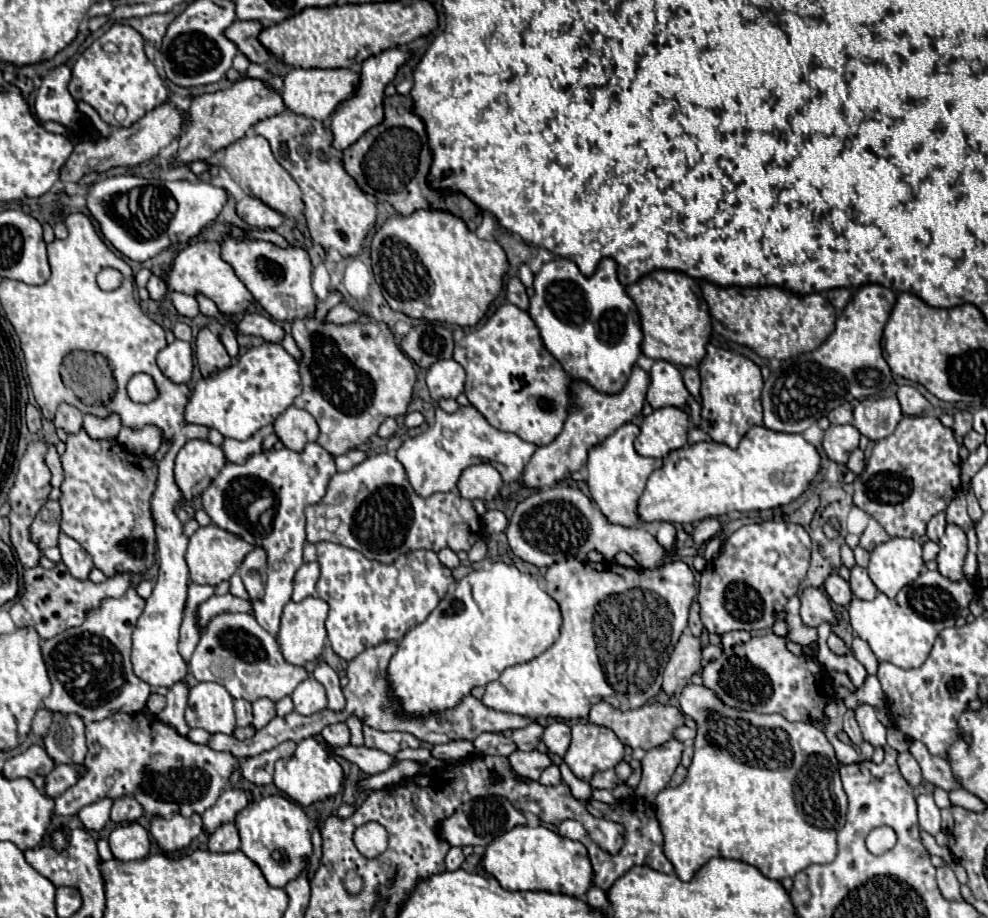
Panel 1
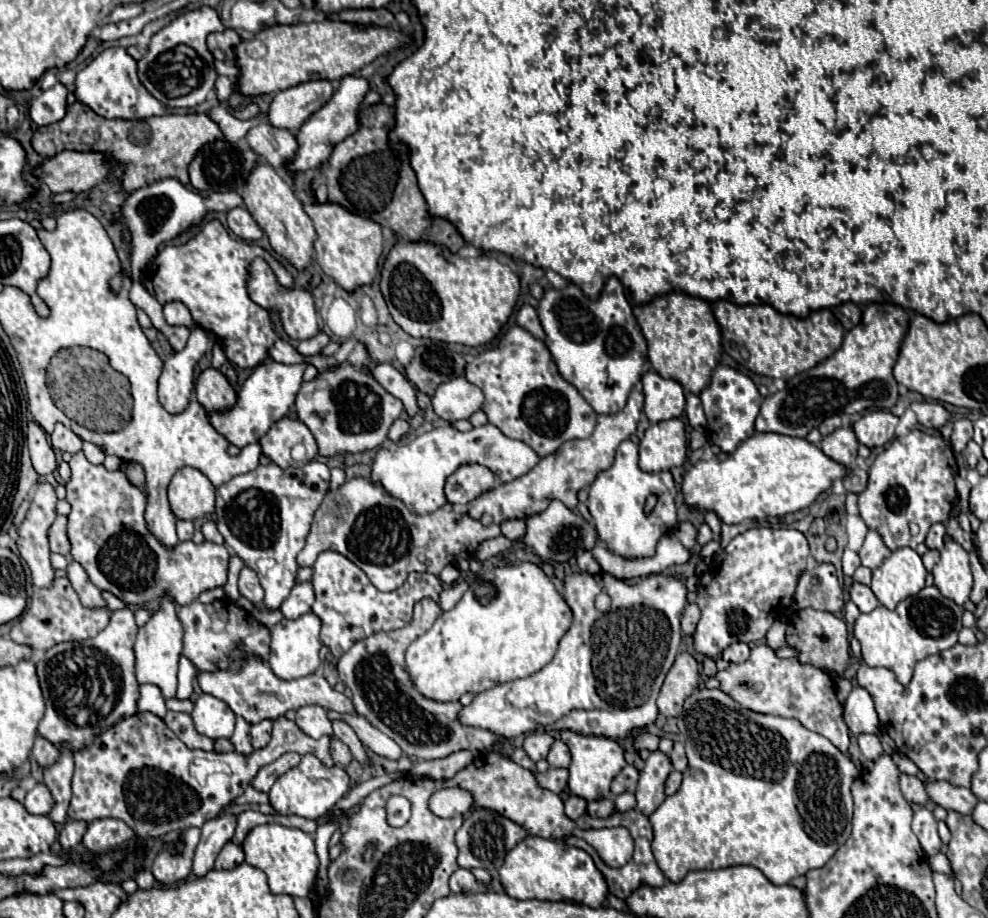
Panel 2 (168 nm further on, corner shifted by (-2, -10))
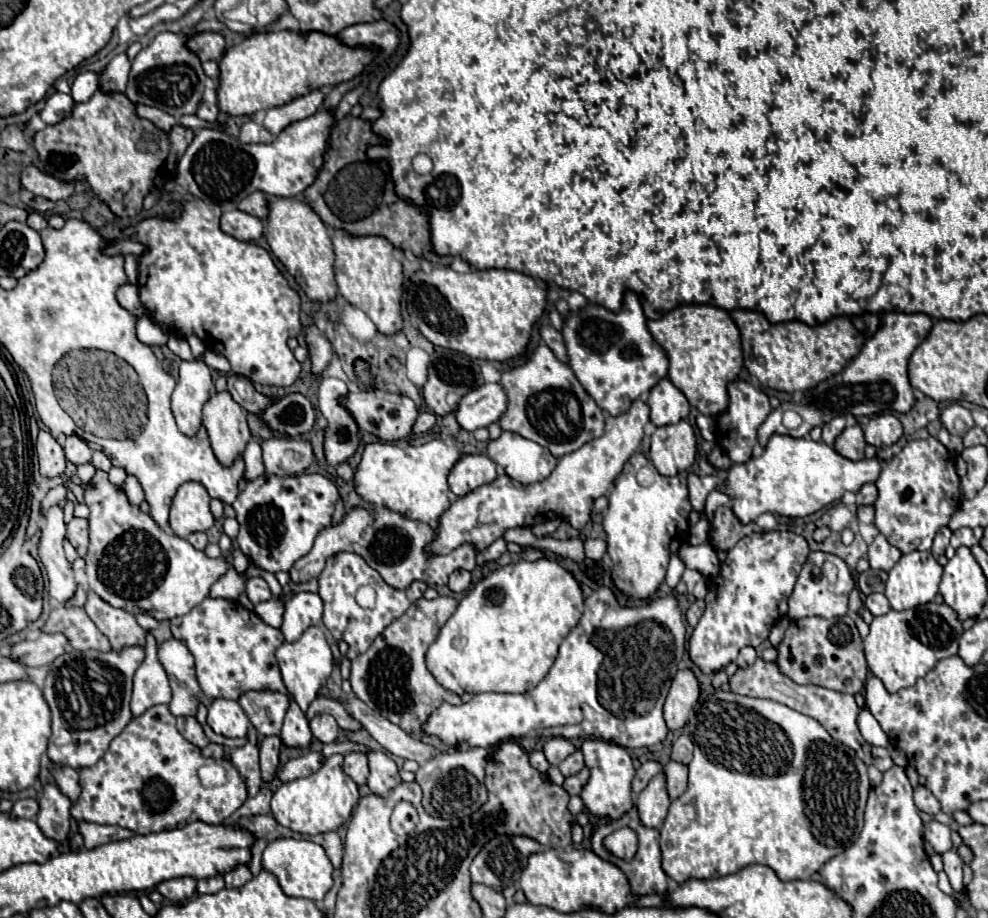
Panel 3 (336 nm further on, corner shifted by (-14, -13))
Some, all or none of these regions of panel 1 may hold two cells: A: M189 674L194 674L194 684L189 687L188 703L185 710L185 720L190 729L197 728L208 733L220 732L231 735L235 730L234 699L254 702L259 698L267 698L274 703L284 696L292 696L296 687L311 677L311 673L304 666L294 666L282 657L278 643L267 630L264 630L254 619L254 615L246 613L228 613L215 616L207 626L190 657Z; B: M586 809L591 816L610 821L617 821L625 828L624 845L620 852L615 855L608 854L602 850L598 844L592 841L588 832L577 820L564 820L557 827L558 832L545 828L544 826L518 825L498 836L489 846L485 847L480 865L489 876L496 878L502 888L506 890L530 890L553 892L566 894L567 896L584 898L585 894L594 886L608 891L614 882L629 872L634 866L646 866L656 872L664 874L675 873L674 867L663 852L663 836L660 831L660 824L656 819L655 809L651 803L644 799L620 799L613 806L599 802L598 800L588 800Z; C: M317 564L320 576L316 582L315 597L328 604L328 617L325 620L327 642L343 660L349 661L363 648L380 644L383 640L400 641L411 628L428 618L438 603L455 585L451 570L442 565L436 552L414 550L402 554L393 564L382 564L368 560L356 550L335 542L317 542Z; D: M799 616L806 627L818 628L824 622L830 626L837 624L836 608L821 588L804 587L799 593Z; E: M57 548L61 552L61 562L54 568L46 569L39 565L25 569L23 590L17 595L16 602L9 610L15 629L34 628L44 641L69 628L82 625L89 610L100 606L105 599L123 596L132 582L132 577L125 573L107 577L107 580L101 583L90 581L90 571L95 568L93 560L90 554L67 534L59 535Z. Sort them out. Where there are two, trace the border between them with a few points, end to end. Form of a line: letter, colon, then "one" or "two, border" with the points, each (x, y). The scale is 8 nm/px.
A: two, border (194, 682), (216, 681), (234, 698)
B: two, border (556, 833), (575, 839), (586, 848), (593, 871), (593, 884)
C: one
D: one
E: two, border (61, 560), (69, 573), (75, 578), (88, 580)

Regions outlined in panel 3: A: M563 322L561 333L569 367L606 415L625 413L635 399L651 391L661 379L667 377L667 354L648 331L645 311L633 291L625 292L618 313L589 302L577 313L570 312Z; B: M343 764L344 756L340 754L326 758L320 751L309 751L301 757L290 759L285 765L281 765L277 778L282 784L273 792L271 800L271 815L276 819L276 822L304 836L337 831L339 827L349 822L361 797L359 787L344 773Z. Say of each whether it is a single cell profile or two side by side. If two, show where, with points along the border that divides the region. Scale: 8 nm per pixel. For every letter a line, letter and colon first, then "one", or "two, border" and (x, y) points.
A: one
B: two, border (327, 758), (318, 770), (306, 776), (282, 783)

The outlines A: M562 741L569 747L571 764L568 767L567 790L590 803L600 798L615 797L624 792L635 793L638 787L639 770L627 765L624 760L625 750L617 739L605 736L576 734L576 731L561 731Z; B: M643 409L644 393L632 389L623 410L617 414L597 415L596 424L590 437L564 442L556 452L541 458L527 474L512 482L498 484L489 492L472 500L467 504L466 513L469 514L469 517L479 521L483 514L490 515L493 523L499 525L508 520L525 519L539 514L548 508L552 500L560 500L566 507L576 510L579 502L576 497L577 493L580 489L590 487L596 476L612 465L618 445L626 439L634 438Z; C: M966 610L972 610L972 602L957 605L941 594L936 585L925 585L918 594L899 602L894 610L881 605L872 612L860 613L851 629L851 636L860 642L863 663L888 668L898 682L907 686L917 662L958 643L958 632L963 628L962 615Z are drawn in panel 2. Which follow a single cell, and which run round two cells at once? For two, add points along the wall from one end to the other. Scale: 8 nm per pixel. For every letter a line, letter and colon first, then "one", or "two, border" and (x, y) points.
A: two, border (626, 764), (610, 783), (609, 791), (612, 795)
B: one
C: one

